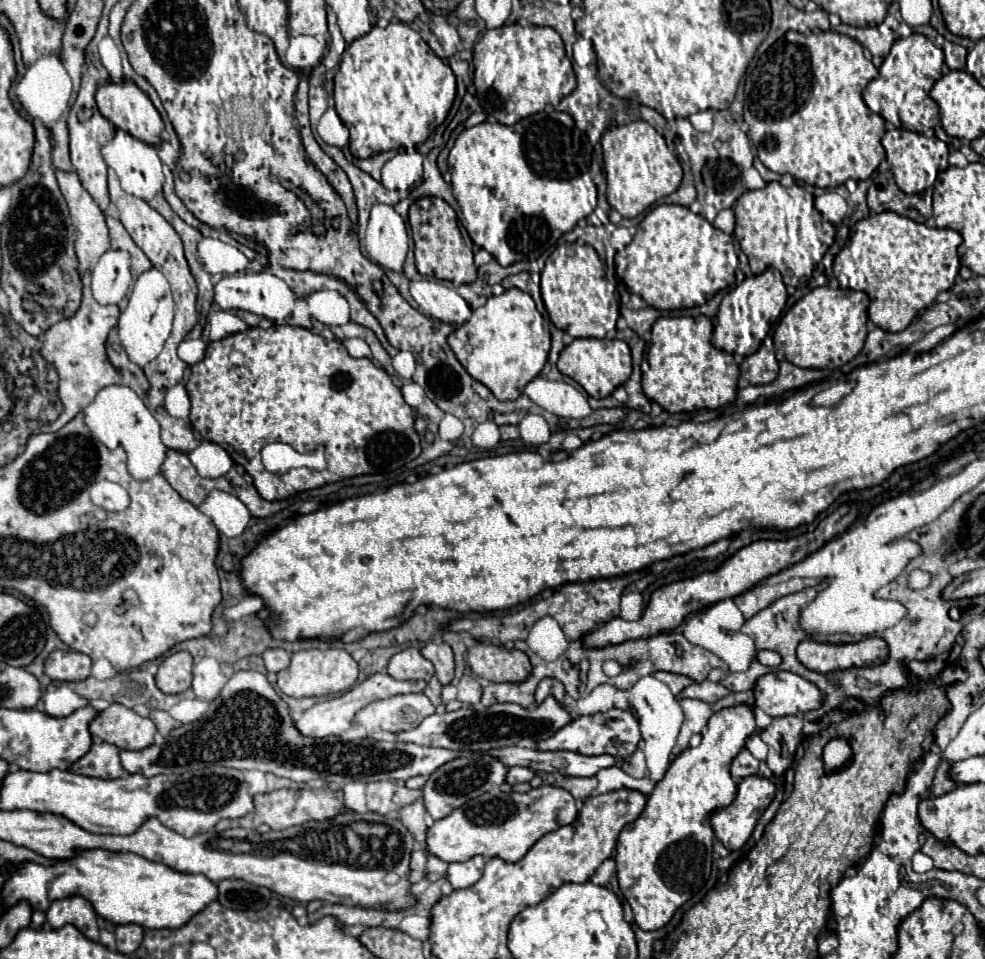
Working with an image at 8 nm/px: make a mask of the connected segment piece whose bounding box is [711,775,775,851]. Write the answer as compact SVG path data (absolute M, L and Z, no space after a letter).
M753 775L753 777L749 777L749 779L743 779L743 781L739 783L739 787L737 787L737 797L735 797L735 801L733 801L729 807L717 811L717 813L711 817L711 825L713 825L715 837L717 837L729 851L741 849L741 847L745 845L745 841L751 837L757 819L759 819L759 817L763 815L763 811L769 807L769 803L773 801L773 797L775 797L775 785L773 785L771 779L765 779L765 777L761 777L761 775Z

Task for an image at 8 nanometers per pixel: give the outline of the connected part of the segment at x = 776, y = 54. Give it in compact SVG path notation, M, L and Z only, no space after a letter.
M789 31L785 33L785 39L779 39L777 43L773 43L773 47L769 47L769 51L765 51L755 67L749 71L747 79L745 79L745 123L749 125L749 131L747 131L747 137L751 139L751 143L757 147L757 155L761 159L761 163L779 173L779 175L793 175L797 181L803 181L803 183L809 183L813 187L837 187L837 185L843 185L847 179L853 179L853 181L861 181L861 179L869 179L871 173L879 167L879 163L885 159L885 149L881 145L881 135L885 133L885 119L881 119L881 115L869 111L869 107L865 105L863 101L863 91L865 87L869 85L869 81L873 81L875 77L879 75L879 71L875 69L875 65L871 63L871 59L865 57L863 53L863 47L855 41L855 39L849 39L847 35L839 35L839 33L811 33L811 35L801 35L797 31Z

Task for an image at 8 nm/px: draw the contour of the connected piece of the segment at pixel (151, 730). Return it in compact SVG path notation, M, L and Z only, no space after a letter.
M109 705L89 725L91 735L119 749L141 751L155 743L157 727L149 717L141 717L123 705Z

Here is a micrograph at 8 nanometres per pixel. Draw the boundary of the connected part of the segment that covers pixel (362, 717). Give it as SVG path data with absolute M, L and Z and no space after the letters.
M397 695L389 699L375 701L367 707L363 707L355 719L353 725L363 725L365 729L381 727L385 731L409 731L417 727L425 717L435 713L435 705L429 701L427 695Z

